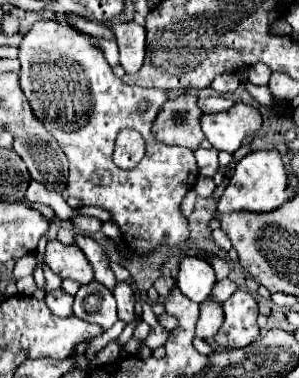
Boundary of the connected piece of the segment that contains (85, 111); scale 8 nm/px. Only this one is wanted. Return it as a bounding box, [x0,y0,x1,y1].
[18,21,198,251]

